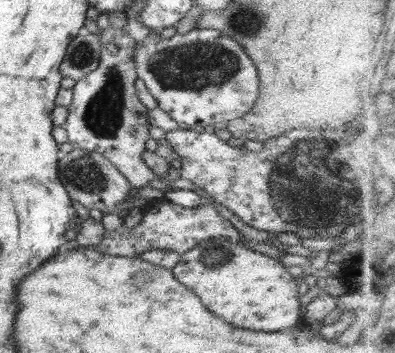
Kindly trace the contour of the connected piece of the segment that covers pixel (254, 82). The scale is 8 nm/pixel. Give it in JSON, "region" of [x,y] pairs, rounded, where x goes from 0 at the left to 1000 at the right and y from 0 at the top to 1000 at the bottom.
{"region":[[[491,79],[471,96],[446,93],[425,110],[382,88],[380,99],[347,122],[339,170],[347,212],[365,227],[370,249],[400,286],[400,303],[425,320],[451,354],[567,360],[577,346],[625,323],[658,269],[658,224],[643,176],[600,113],[552,82]]]}

